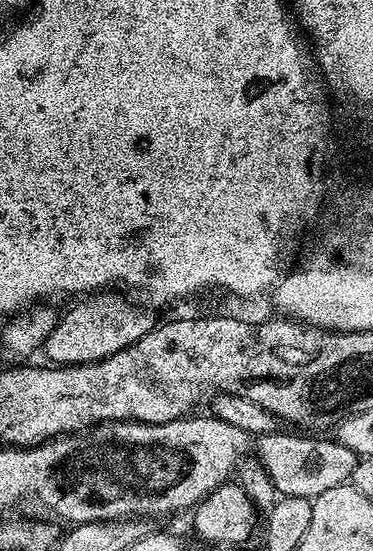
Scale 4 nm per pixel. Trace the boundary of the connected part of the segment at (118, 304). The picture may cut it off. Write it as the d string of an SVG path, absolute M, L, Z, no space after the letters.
M91 293L80 298L79 303L72 311L67 311L58 316L58 323L49 337L42 345L42 354L47 354L52 364L74 365L77 363L96 363L102 359L108 359L110 355L116 355L124 351L129 345L133 345L145 333L149 333L157 325L154 310L142 311L134 307L128 296L111 295L115 293Z

